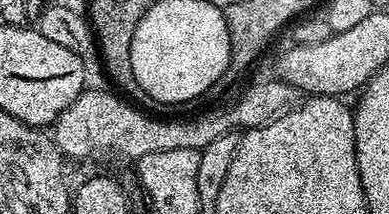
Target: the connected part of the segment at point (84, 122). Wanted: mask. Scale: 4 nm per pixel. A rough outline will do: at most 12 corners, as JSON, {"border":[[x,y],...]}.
{"border":[[280,77],[234,107],[153,119],[83,90],[52,125],[67,160],[203,149],[298,106]]}

